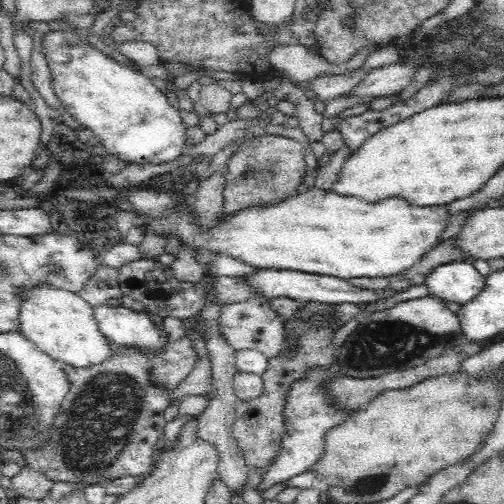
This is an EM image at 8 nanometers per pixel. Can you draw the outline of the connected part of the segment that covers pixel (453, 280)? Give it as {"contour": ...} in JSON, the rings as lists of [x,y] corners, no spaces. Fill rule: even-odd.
{"contour":[[[457,261],[434,268],[425,279],[424,286],[431,297],[464,305],[480,294],[485,278],[472,263]]]}

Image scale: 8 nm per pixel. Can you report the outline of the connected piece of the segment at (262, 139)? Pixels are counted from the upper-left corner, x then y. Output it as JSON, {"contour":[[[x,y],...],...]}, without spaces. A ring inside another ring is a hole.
{"contour":[[[270,134],[246,138],[226,164],[223,212],[232,214],[242,207],[276,203],[298,194],[306,170],[304,154],[302,144],[292,138]]]}

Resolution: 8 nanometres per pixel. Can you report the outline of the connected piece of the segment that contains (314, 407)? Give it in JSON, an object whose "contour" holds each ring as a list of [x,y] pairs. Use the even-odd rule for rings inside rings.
{"contour":[[[334,362],[330,369],[316,369],[315,372],[308,373],[302,381],[295,382],[292,385],[291,392],[287,396],[283,420],[287,437],[281,439],[280,450],[276,452],[272,462],[266,466],[267,469],[262,475],[259,490],[263,491],[270,486],[274,486],[274,484],[278,484],[278,482],[288,481],[299,474],[304,465],[312,465],[316,462],[316,458],[324,450],[324,430],[337,426],[346,414],[352,414],[339,412],[331,406],[326,406],[324,393],[320,393],[320,384],[324,382],[324,378],[340,375],[337,369],[338,365]]]}

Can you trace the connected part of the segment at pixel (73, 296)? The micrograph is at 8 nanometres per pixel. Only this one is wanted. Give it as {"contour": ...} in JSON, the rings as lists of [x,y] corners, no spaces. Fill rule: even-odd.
{"contour":[[[38,282],[32,287],[21,288],[17,292],[17,299],[20,302],[20,311],[18,311],[20,333],[38,347],[38,350],[44,351],[55,361],[72,366],[90,366],[90,364],[102,362],[111,354],[111,347],[107,339],[100,333],[96,320],[92,317],[93,308],[78,293],[61,290],[48,282]]]}

